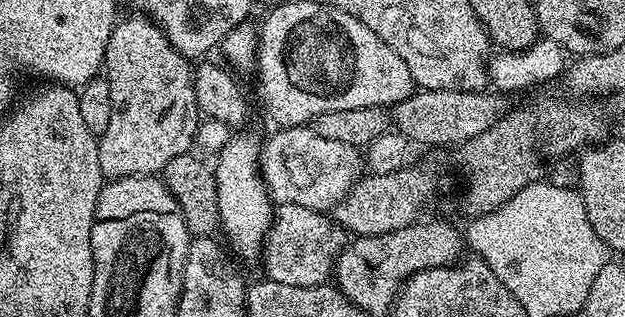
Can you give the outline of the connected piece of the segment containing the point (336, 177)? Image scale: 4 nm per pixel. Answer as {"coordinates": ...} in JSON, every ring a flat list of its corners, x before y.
{"coordinates":[[309,125,282,127,274,132,269,140,264,140,259,164,259,174,274,204,294,203,303,205,303,209,329,213,362,178,363,155,358,148,343,145,343,141,327,141]]}

